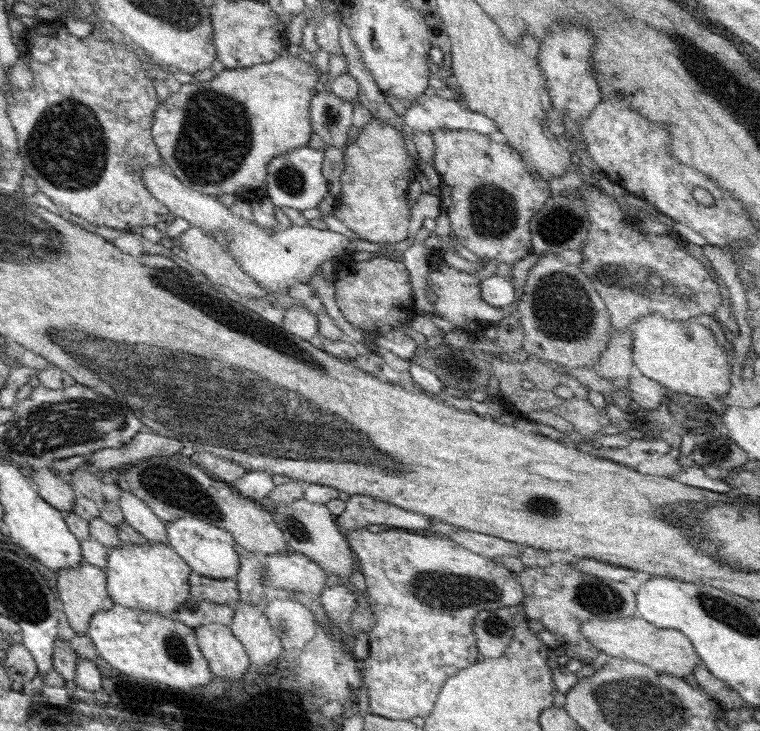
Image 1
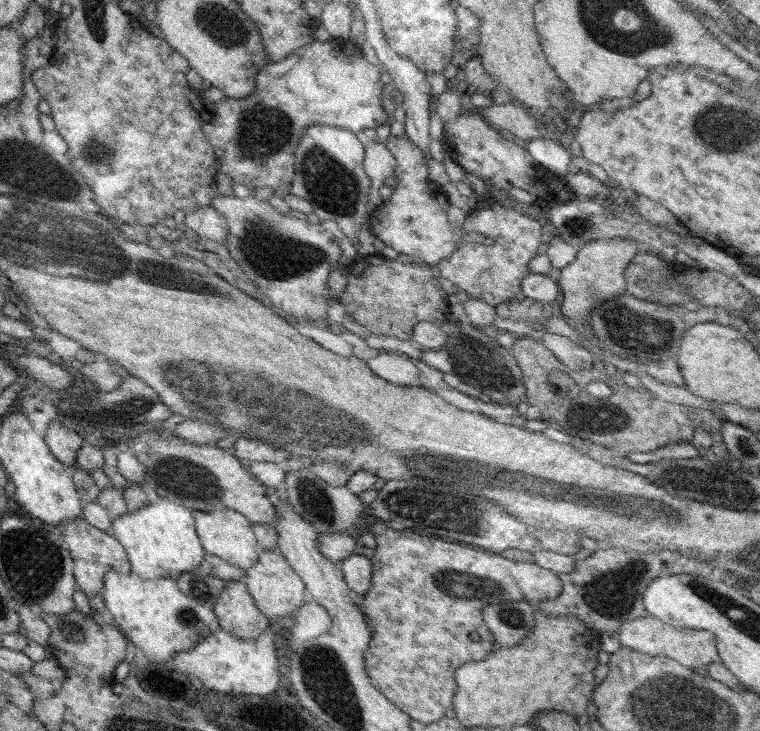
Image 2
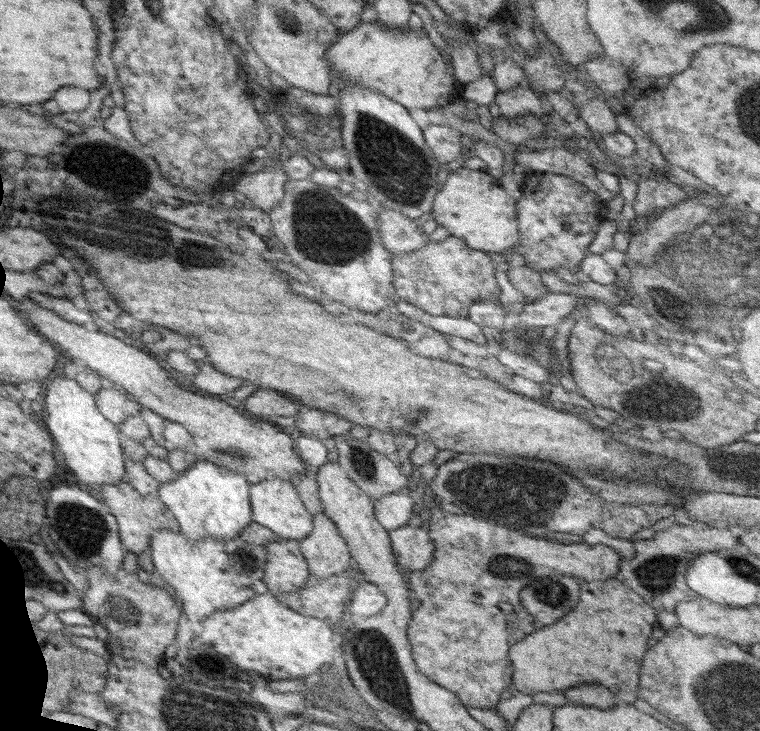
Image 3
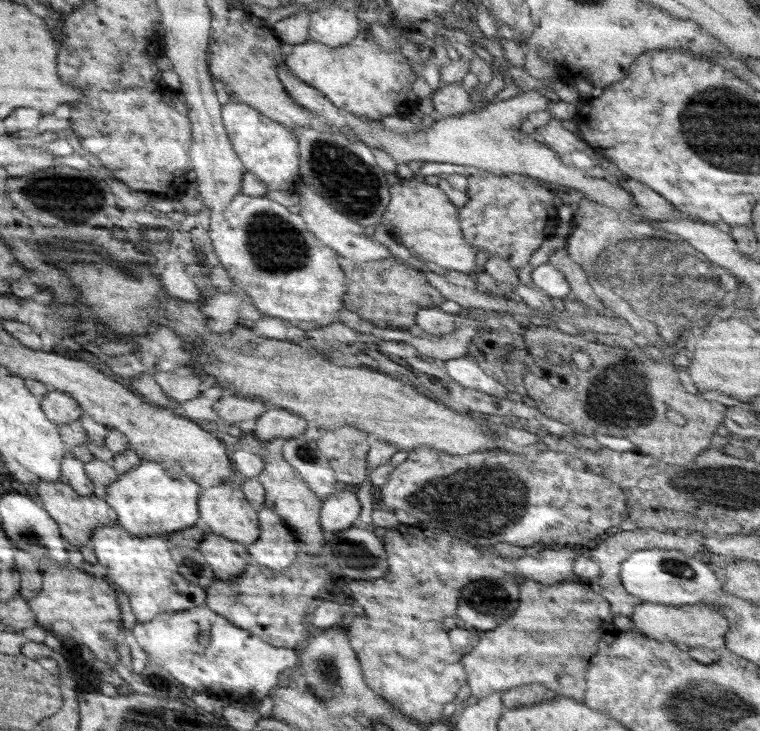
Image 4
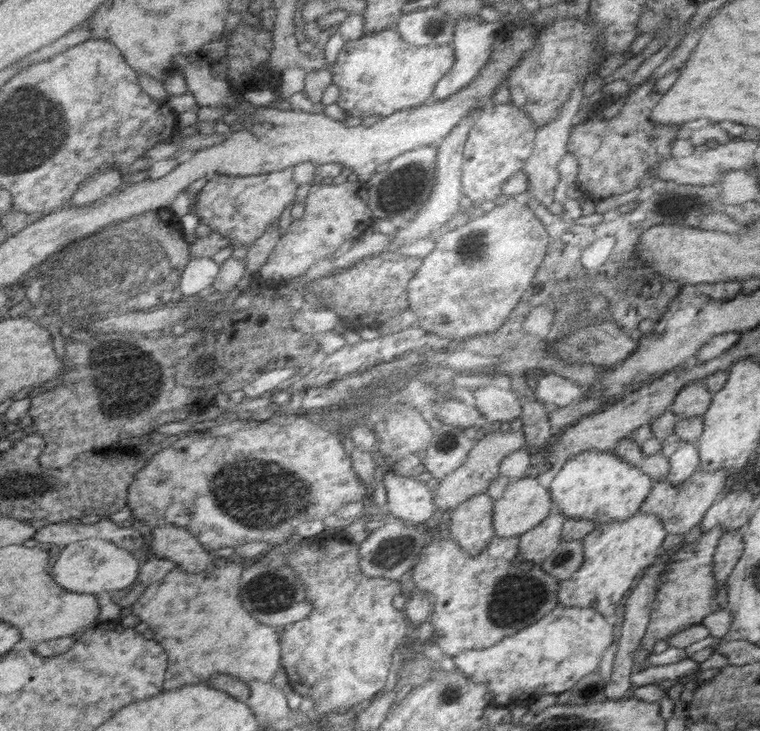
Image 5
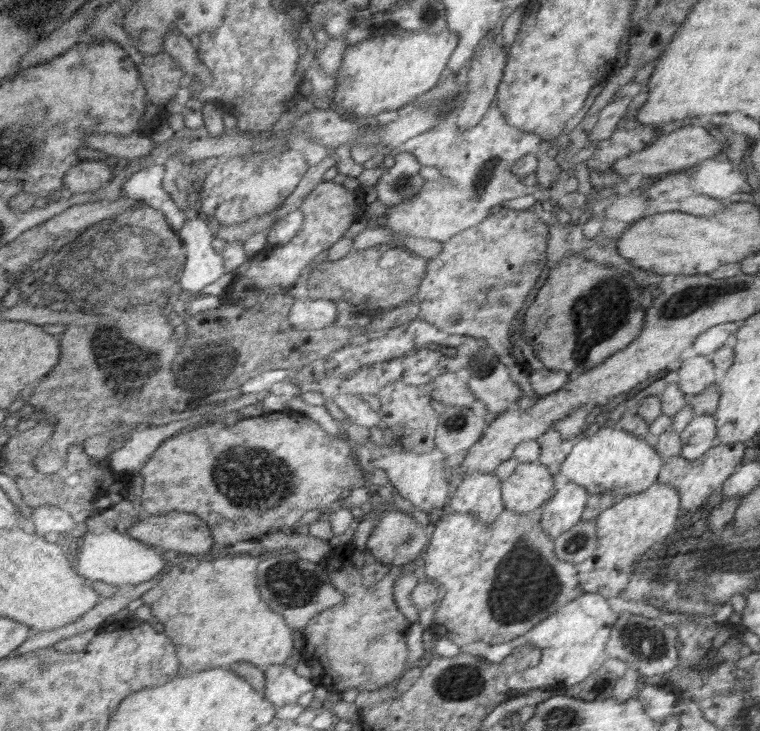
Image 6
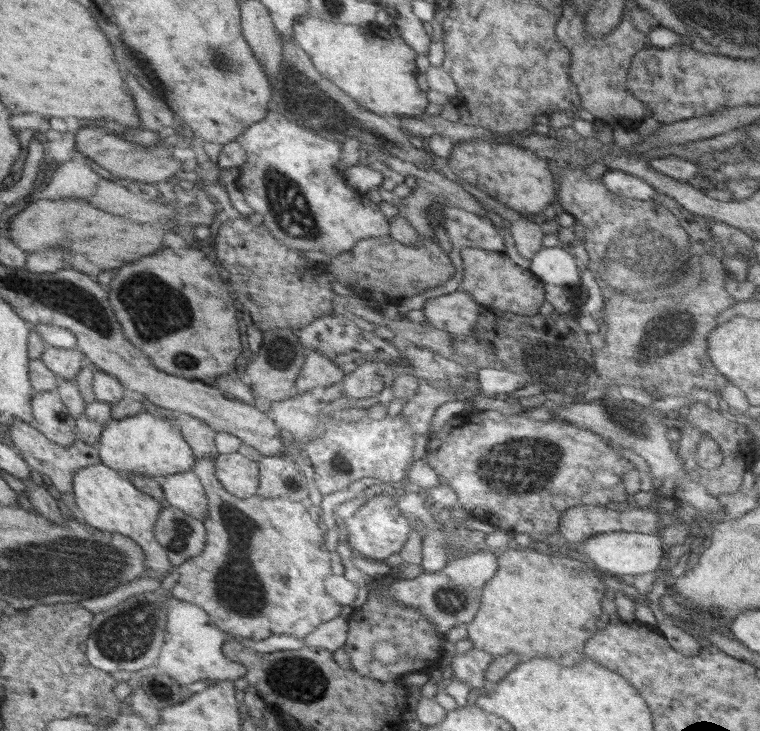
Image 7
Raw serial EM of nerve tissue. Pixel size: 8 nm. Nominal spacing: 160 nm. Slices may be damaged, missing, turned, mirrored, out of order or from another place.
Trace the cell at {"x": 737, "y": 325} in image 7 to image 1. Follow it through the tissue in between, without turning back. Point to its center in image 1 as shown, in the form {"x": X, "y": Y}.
{"x": 681, "y": 356}

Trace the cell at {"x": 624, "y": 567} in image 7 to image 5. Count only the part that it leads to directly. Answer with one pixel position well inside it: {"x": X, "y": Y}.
{"x": 95, "y": 566}

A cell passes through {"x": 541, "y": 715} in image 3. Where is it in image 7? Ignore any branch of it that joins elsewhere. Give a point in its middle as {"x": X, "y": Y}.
{"x": 471, "y": 667}

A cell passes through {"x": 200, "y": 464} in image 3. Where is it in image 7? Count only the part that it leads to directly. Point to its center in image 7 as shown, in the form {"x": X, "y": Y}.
{"x": 142, "y": 445}

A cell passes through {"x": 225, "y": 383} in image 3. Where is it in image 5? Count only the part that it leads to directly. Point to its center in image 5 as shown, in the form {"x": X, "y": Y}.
{"x": 552, "y": 390}

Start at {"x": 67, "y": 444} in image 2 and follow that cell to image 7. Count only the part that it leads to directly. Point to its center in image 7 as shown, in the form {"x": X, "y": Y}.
{"x": 65, "y": 363}

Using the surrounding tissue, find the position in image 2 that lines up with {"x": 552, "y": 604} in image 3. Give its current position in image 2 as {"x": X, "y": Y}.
{"x": 501, "y": 618}

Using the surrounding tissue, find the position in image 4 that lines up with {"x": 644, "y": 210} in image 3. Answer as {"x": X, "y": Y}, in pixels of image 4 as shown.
{"x": 589, "y": 223}

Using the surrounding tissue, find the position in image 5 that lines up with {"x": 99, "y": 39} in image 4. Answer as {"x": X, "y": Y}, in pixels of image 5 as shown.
{"x": 658, "y": 47}

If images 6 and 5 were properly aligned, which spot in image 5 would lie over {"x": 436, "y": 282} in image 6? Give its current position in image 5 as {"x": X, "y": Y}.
{"x": 431, "y": 287}

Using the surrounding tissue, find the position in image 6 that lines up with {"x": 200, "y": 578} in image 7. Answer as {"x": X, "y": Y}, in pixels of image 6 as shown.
{"x": 559, "y": 578}

